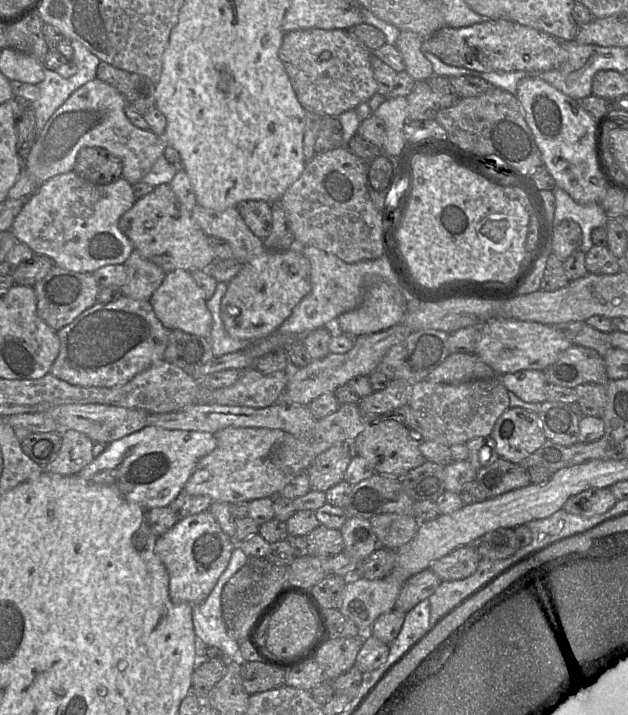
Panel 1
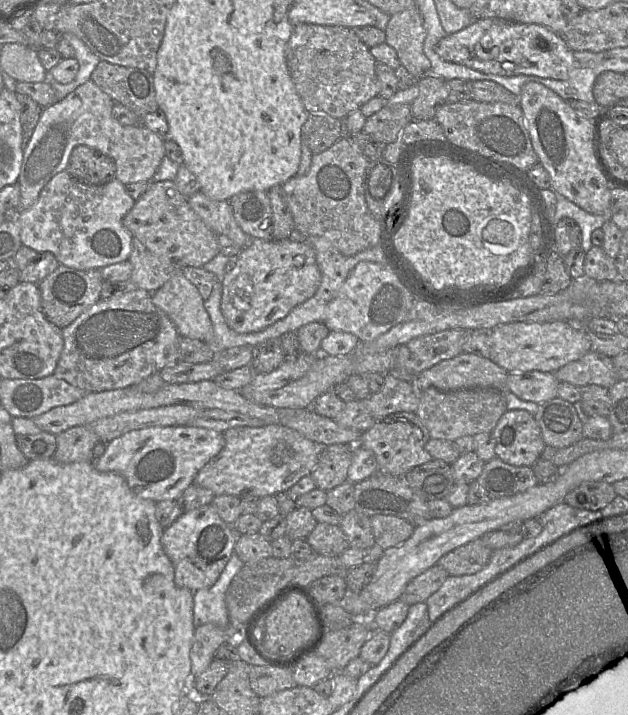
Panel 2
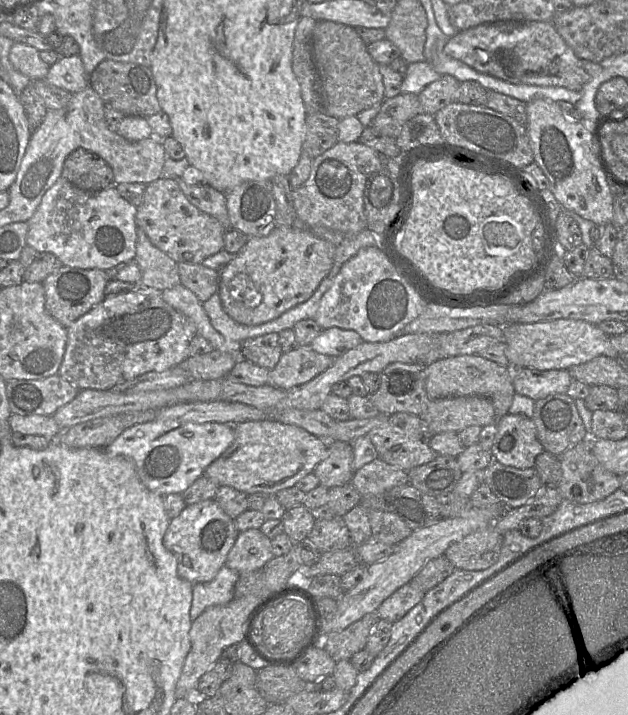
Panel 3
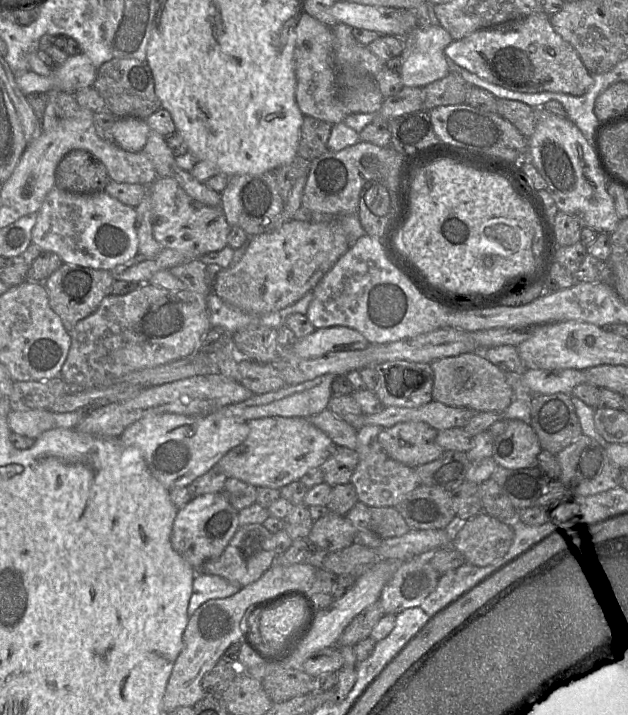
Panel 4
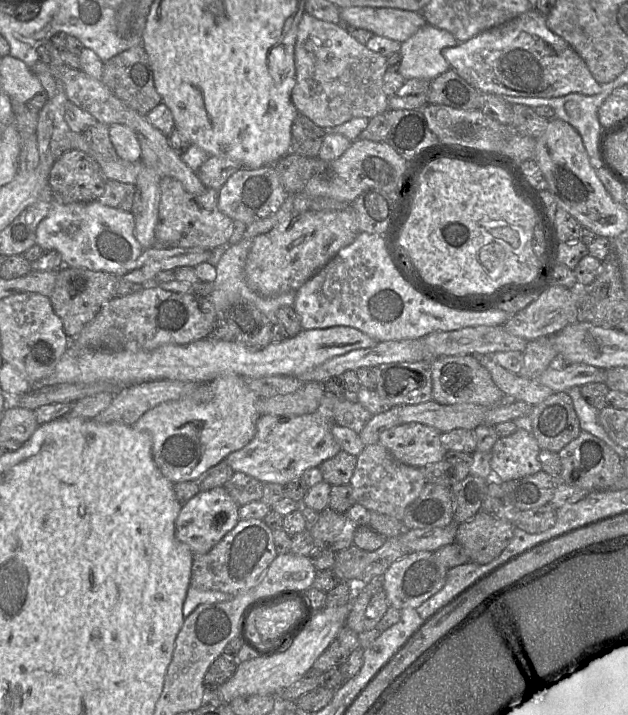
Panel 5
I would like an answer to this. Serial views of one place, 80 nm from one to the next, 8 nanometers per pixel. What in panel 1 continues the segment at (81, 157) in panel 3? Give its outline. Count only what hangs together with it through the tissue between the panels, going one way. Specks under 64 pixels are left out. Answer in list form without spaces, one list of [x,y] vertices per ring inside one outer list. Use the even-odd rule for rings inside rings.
[[[84,147],[77,154],[73,171],[92,184],[107,185],[122,178],[122,162],[104,148]]]

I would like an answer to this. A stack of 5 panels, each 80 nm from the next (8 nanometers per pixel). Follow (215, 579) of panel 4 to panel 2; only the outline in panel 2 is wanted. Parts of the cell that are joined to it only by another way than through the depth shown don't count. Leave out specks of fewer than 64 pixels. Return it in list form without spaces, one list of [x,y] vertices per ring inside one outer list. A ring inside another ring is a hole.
[[[233,553],[216,583],[193,593],[193,623],[195,627],[215,624],[228,628],[229,616],[225,602],[226,591],[244,563]]]

